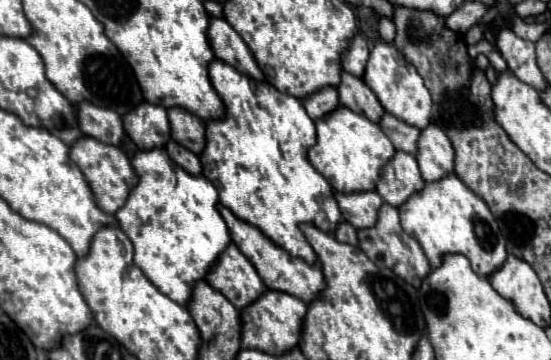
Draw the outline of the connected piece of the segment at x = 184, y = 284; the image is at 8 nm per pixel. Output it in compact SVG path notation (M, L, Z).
M165 149L139 151L131 163L139 175L139 183L129 193L127 203L115 213L115 217L117 217L123 233L135 245L133 263L147 275L147 279L163 295L167 295L175 303L187 307L187 303L191 301L195 283L203 281L207 277L207 273L219 259L219 255L231 245L229 227L225 225L225 221L217 209L219 193L207 177L193 177L191 173L185 173L185 169L177 167L171 161L171 157L165 153Z

